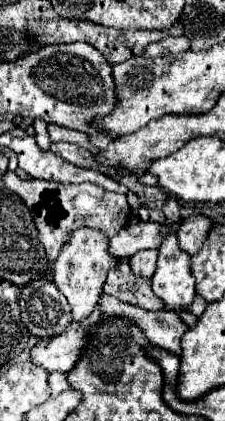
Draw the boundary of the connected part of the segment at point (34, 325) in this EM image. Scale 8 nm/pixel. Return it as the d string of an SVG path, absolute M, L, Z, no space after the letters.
M45 277L29 281L19 297L21 317L31 335L51 339L71 325L71 307L55 283Z

